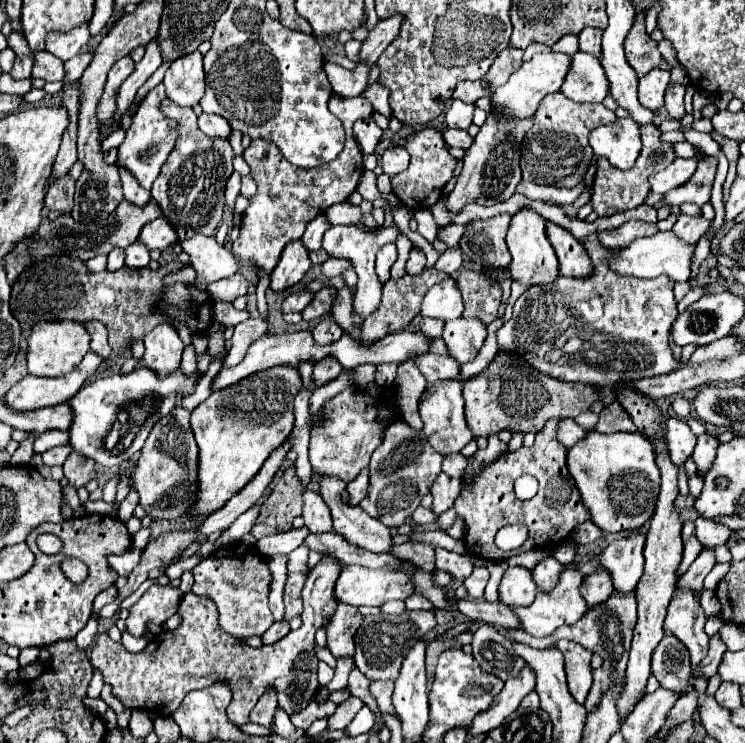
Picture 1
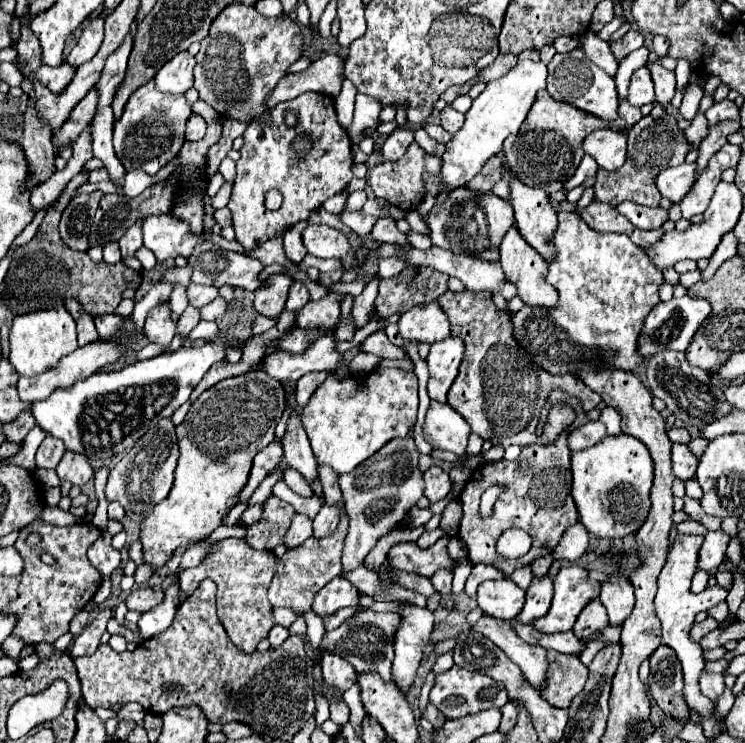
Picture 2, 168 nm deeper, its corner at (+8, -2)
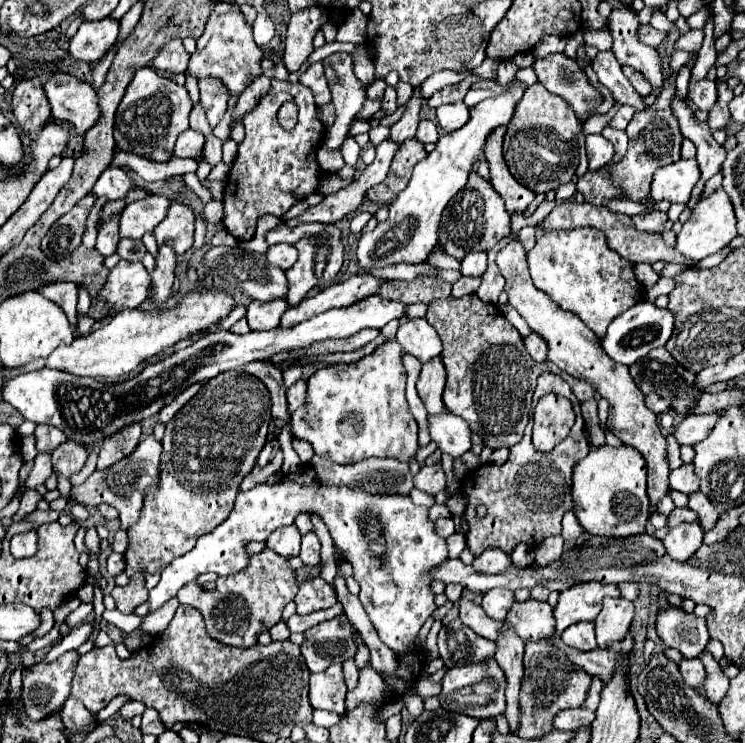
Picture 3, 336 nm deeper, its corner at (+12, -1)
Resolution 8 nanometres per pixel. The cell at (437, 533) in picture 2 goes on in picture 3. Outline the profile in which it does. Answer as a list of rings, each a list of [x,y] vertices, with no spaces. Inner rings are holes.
[[[438,518],[436,520],[436,534],[440,534],[442,538],[448,538],[454,532],[456,532],[456,524],[452,518]]]

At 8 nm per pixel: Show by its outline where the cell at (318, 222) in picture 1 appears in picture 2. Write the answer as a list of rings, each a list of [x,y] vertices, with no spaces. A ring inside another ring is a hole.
[[[300,221],[292,229],[288,229],[286,235],[284,235],[284,253],[292,263],[300,263],[304,259],[304,255],[306,255],[306,249],[304,249],[302,239],[300,239],[302,237],[302,229],[306,225],[308,225],[306,221]]]

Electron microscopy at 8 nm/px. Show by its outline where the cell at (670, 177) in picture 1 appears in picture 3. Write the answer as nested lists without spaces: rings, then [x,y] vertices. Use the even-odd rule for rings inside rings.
[[[678,160],[656,170],[652,182],[652,198],[668,202],[688,202],[692,188],[700,178],[696,160]]]

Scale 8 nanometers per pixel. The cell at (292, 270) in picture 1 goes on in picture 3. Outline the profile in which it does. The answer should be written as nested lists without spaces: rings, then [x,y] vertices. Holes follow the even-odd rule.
[[[276,298],[270,302],[252,300],[246,312],[246,318],[252,330],[272,330],[280,324],[280,316],[284,314],[286,308],[288,304],[284,298]]]

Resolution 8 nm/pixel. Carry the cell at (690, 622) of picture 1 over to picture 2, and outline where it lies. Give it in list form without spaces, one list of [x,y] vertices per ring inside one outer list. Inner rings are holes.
[[[680,533],[676,535],[676,539],[672,543],[672,549],[668,553],[666,565],[662,567],[662,573],[658,577],[658,593],[656,593],[654,605],[656,605],[656,617],[662,623],[662,643],[668,645],[670,649],[674,649],[680,663],[682,663],[682,669],[684,669],[684,697],[688,701],[688,707],[692,711],[696,711],[702,719],[706,719],[706,717],[710,717],[714,707],[712,707],[712,701],[708,697],[704,697],[700,693],[700,687],[698,687],[698,675],[704,669],[702,647],[688,637],[688,631],[692,627],[692,621],[694,621],[696,613],[708,611],[716,603],[724,601],[728,593],[720,585],[714,585],[714,587],[710,587],[710,589],[706,589],[698,595],[690,593],[690,583],[692,583],[692,577],[696,573],[696,561],[698,561],[698,551],[702,547],[702,541],[704,541],[702,535],[680,535]]]

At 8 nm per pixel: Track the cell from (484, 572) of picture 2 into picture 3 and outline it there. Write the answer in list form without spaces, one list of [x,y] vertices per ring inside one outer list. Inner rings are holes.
[[[488,548],[478,558],[474,558],[472,566],[480,574],[500,574],[500,572],[506,572],[508,566],[512,566],[512,560],[504,552],[496,548]]]

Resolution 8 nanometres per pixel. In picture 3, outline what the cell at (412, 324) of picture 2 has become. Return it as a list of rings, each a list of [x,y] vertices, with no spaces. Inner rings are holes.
[[[408,318],[398,328],[396,340],[404,348],[404,352],[416,356],[420,362],[428,362],[442,352],[440,336],[426,318]]]

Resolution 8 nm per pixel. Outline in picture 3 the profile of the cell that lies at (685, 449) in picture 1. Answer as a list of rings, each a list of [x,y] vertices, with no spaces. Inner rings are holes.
[[[682,464],[680,468],[670,472],[670,488],[690,494],[700,488],[700,480],[694,474],[694,464]]]

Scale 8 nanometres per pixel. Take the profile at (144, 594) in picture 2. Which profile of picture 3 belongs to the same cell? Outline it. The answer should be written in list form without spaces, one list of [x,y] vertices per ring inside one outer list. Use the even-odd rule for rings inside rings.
[[[236,370],[220,372],[220,376],[208,380],[198,390],[198,394],[166,424],[166,434],[162,438],[164,450],[162,450],[162,464],[160,464],[162,468],[160,488],[148,494],[148,500],[144,500],[144,508],[140,512],[140,520],[126,530],[130,538],[130,548],[124,554],[126,558],[124,572],[130,576],[130,584],[112,590],[112,598],[120,612],[132,614],[138,604],[148,600],[148,590],[144,586],[146,574],[162,572],[174,558],[192,550],[200,534],[212,532],[220,522],[228,518],[240,482],[254,468],[256,458],[266,444],[268,426],[272,420],[270,406],[272,406],[270,392],[266,390],[262,380],[250,374],[238,374]]]

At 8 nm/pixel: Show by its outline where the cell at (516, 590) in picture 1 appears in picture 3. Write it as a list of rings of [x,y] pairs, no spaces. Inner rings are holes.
[[[494,588],[482,596],[482,608],[494,620],[504,620],[512,604],[514,604],[514,592],[506,588]]]

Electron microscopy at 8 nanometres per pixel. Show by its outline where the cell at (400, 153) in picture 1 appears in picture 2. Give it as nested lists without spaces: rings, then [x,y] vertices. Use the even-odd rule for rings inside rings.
[[[398,127],[386,141],[384,141],[384,147],[382,147],[382,157],[386,159],[386,161],[396,161],[396,159],[400,159],[404,153],[406,153],[406,149],[408,149],[408,145],[414,141],[414,131],[412,129],[402,129],[402,127]]]

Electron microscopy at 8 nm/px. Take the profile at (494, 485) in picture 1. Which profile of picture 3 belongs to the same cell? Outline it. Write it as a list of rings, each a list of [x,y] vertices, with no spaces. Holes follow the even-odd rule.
[[[544,372],[538,380],[536,392],[533,396],[533,404],[537,404],[540,396],[556,392],[560,396],[566,396],[576,410],[576,424],[572,426],[570,434],[556,444],[550,452],[538,452],[532,446],[533,412],[529,414],[529,422],[524,430],[524,436],[520,444],[510,448],[510,458],[506,464],[482,464],[476,470],[470,470],[464,480],[460,494],[466,498],[468,506],[464,510],[464,518],[468,522],[466,532],[466,544],[472,556],[480,556],[488,548],[498,548],[506,552],[508,556],[518,544],[540,544],[548,536],[560,534],[560,520],[572,506],[570,496],[570,482],[572,482],[572,468],[578,460],[582,460],[588,452],[588,440],[584,434],[584,418],[580,412],[580,402],[572,394],[570,386],[564,382],[562,376],[556,376],[552,372]],[[478,504],[488,506],[488,514],[484,520],[474,518],[474,510]]]

